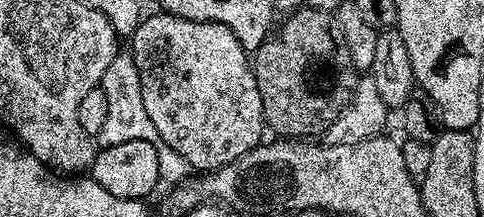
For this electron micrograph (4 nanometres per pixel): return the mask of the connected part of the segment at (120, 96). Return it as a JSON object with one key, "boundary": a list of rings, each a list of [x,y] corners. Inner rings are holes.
{"boundary":[[[120,51],[119,55],[109,62],[109,70],[105,70],[101,81],[101,87],[105,94],[105,99],[109,101],[109,111],[105,117],[105,126],[101,126],[101,134],[97,138],[99,148],[109,146],[121,146],[121,142],[149,142],[155,145],[157,158],[159,159],[159,179],[164,185],[182,185],[188,179],[189,166],[173,146],[169,146],[159,138],[157,126],[153,126],[153,121],[149,119],[149,114],[145,114],[145,102],[141,102],[141,78],[137,74],[135,60],[130,51]]]}

